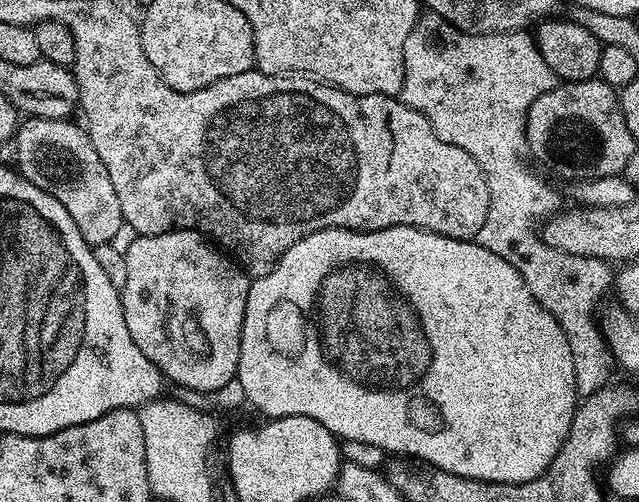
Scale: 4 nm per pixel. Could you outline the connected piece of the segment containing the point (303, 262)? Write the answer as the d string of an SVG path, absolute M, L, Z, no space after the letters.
M328 227L322 231L305 235L298 243L291 245L291 249L287 249L287 253L283 253L283 257L275 265L275 269L271 269L271 273L256 276L250 282L247 293L247 309L243 313L241 352L239 353L236 379L243 383L243 393L246 400L250 404L253 402L265 414L262 416L275 419L282 419L288 415L311 417L315 421L319 421L319 425L323 425L332 435L337 436L338 440L367 441L367 445L379 445L379 449L383 449L393 457L416 457L422 463L430 463L439 469L447 469L447 473L459 473L459 477L475 477L496 483L522 483L523 481L531 481L544 473L551 465L551 461L555 461L559 449L569 436L573 414L579 402L577 386L575 385L575 361L571 353L571 345L567 341L567 333L563 333L559 321L555 321L555 317L551 313L547 313L547 309L543 309L543 305L539 305L539 301L535 301L531 289L527 289L527 281L523 281L521 274L507 261L503 261L503 257L483 249L475 241L443 237L430 231L423 231L419 227L388 227L378 231L349 231L346 227Z

